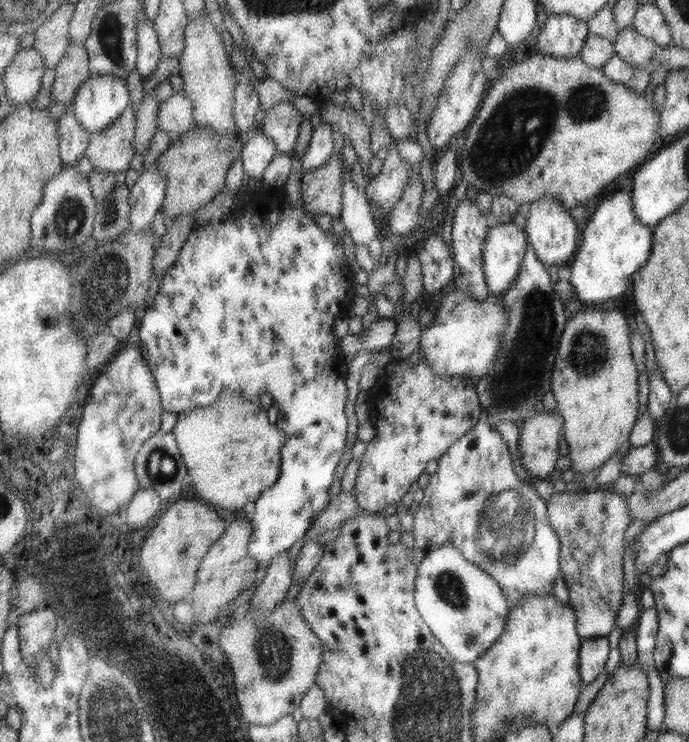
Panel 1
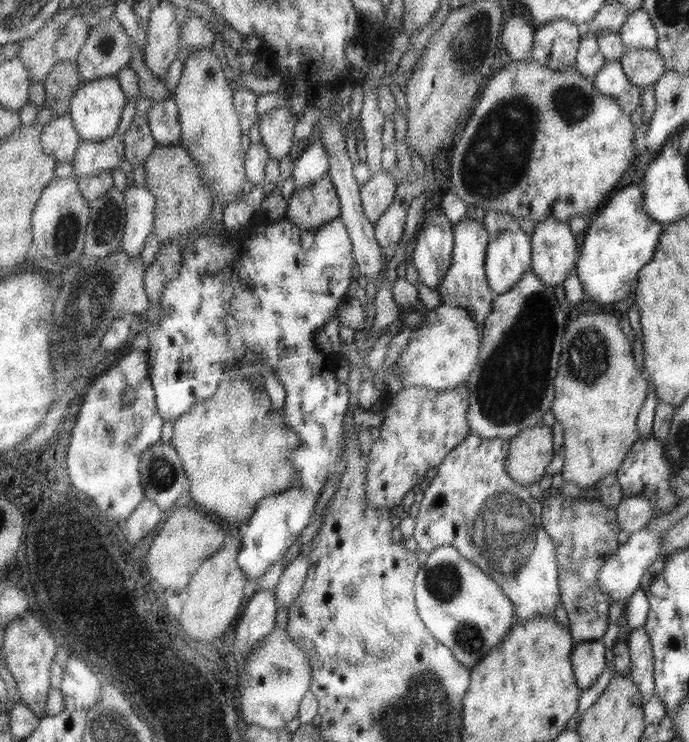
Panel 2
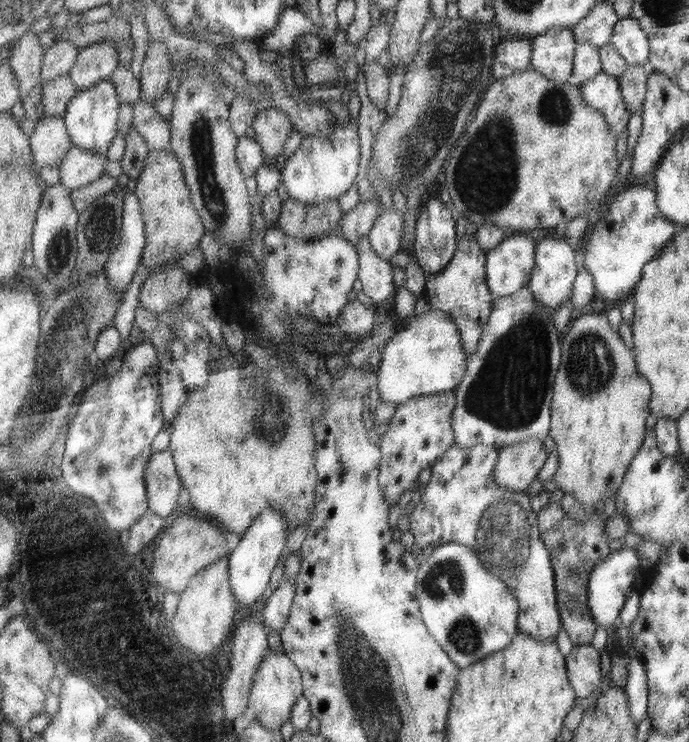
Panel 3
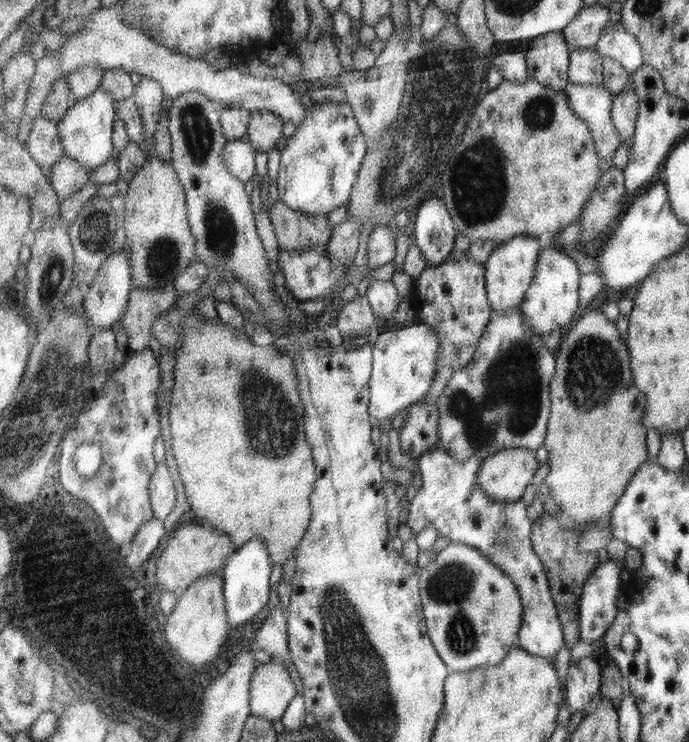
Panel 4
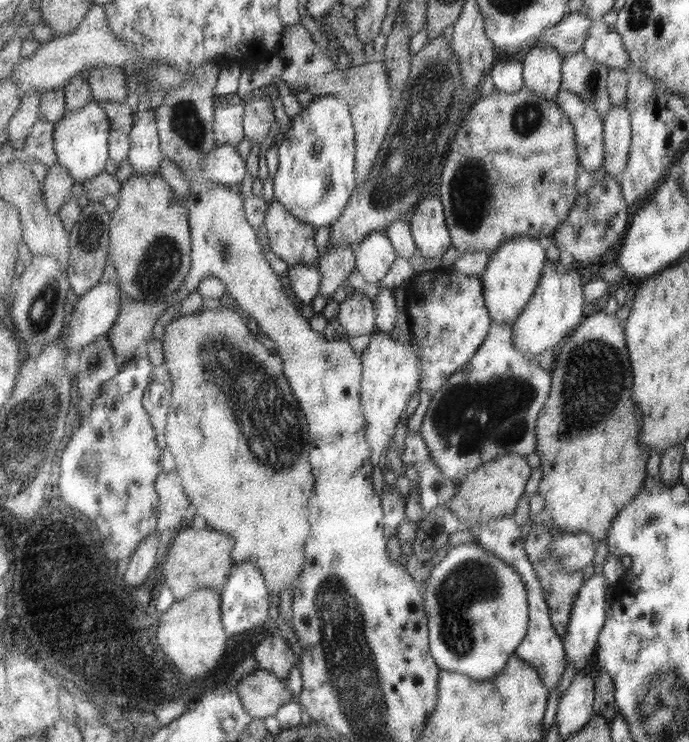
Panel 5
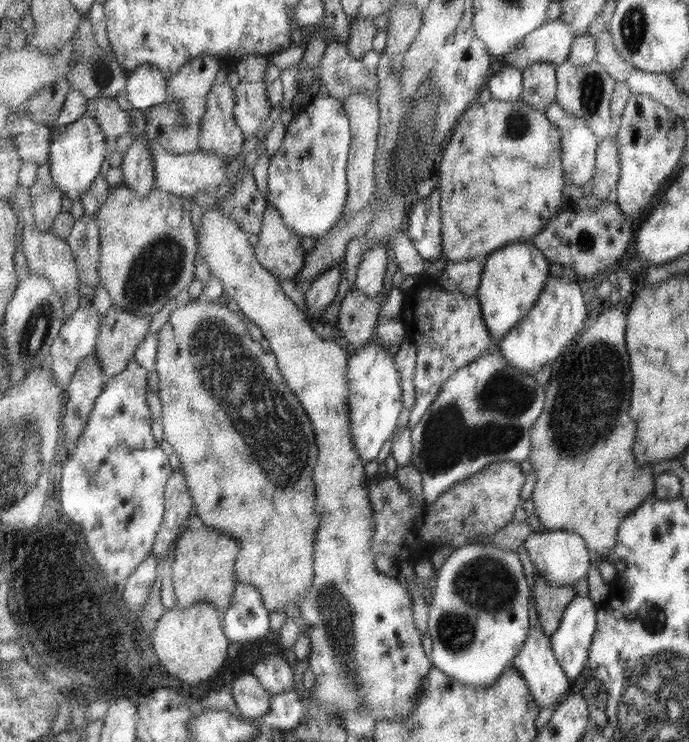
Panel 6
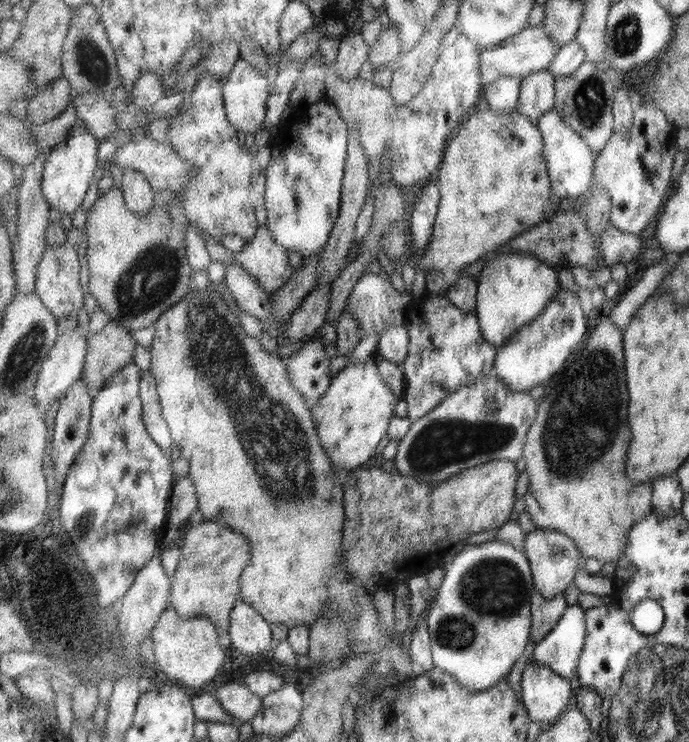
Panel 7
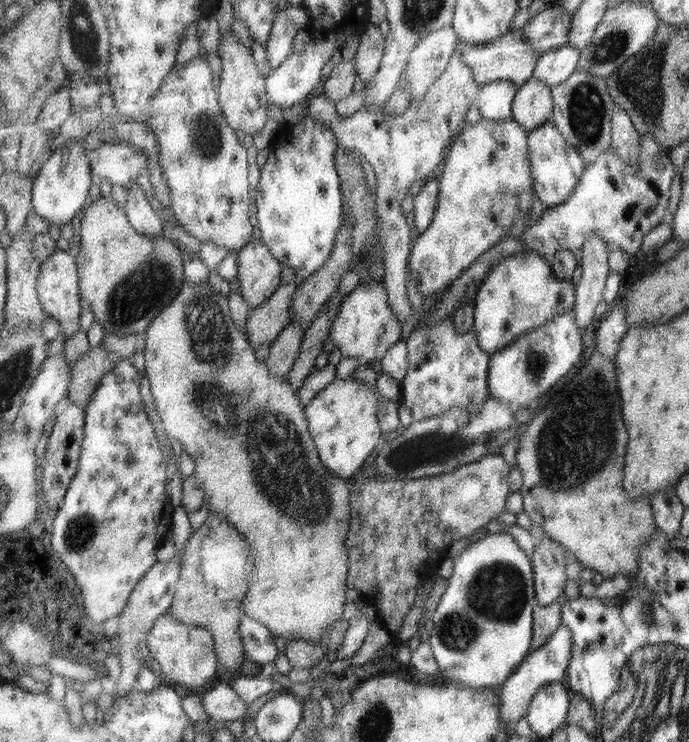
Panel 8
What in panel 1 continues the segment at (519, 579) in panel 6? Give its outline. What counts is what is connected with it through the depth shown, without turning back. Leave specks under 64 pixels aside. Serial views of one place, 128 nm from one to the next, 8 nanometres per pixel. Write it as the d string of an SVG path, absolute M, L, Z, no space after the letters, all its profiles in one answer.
M453 545L430 550L420 563L416 580L418 611L453 658L474 663L505 632L512 609L505 591L486 570L472 563Z

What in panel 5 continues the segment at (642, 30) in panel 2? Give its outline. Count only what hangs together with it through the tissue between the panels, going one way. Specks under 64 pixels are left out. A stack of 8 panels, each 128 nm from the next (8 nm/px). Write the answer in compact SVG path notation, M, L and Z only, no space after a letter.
M602 20L595 21L590 26L582 52L610 68L627 70L634 66L622 36L617 30L609 31Z

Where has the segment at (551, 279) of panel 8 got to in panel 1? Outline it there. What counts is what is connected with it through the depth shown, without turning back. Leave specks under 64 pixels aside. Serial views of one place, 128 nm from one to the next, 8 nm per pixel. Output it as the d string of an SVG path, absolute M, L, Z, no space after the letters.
M522 221L501 222L490 228L483 249L484 271L490 294L503 295L511 289L526 258L528 234Z

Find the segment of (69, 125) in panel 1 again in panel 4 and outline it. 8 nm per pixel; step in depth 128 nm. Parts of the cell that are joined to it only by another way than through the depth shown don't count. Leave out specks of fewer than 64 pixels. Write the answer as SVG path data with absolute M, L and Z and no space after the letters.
M43 116L35 120L25 143L33 158L42 167L51 168L66 154L63 139L59 134L58 121Z

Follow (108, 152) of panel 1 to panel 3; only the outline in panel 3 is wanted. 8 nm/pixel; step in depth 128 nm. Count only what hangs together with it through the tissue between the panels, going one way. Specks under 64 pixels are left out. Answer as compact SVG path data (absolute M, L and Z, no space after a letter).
M74 146L59 166L59 182L71 191L90 185L105 175L107 161L103 152L95 154L90 150Z

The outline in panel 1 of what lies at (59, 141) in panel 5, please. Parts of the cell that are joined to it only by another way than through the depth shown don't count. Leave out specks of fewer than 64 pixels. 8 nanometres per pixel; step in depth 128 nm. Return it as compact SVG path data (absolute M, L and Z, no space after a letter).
M94 75L79 88L71 106L82 127L99 133L113 126L133 104L125 77Z

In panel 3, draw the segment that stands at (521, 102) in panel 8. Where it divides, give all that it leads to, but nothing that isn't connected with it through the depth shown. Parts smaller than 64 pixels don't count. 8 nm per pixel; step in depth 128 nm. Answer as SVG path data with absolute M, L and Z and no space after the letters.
M558 26L532 38L532 66L559 84L574 79L574 56L578 46L574 31Z

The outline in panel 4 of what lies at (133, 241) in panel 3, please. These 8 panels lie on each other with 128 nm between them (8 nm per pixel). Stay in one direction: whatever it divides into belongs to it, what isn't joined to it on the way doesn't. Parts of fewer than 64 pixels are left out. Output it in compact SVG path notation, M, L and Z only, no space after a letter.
M124 242L118 254L111 254L101 267L99 275L91 282L89 292L83 298L83 307L91 325L97 330L112 329L116 322L122 321L129 306L130 295L135 288L131 275L131 259L127 253L127 242Z

